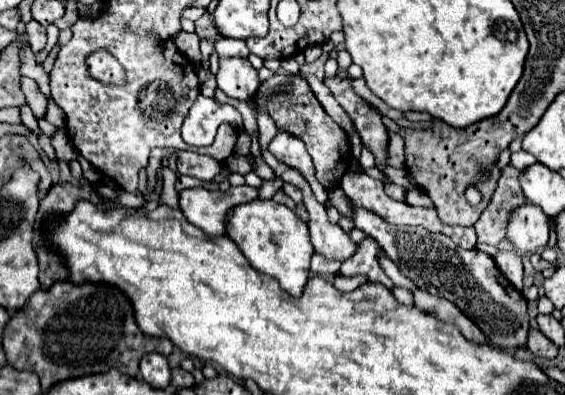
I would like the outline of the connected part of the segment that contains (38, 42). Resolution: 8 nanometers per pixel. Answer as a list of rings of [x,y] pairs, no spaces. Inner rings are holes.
[[[29,21],[27,23],[27,41],[29,41],[29,47],[33,53],[39,53],[45,43],[47,43],[47,31],[43,25],[39,25],[37,21]]]

